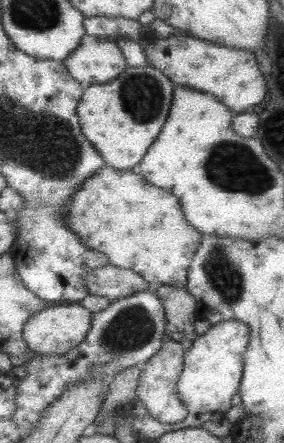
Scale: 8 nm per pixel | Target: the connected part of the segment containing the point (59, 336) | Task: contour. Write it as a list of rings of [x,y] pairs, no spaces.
[[[79,303],[55,304],[43,313],[30,318],[23,330],[24,338],[29,343],[32,354],[67,354],[71,348],[81,344],[93,328],[94,315]]]

